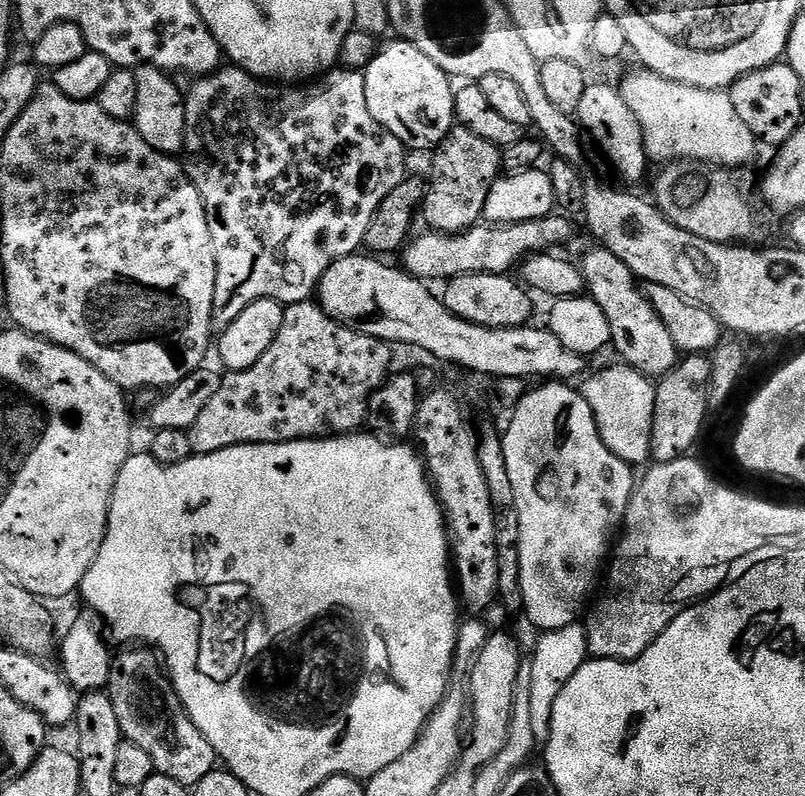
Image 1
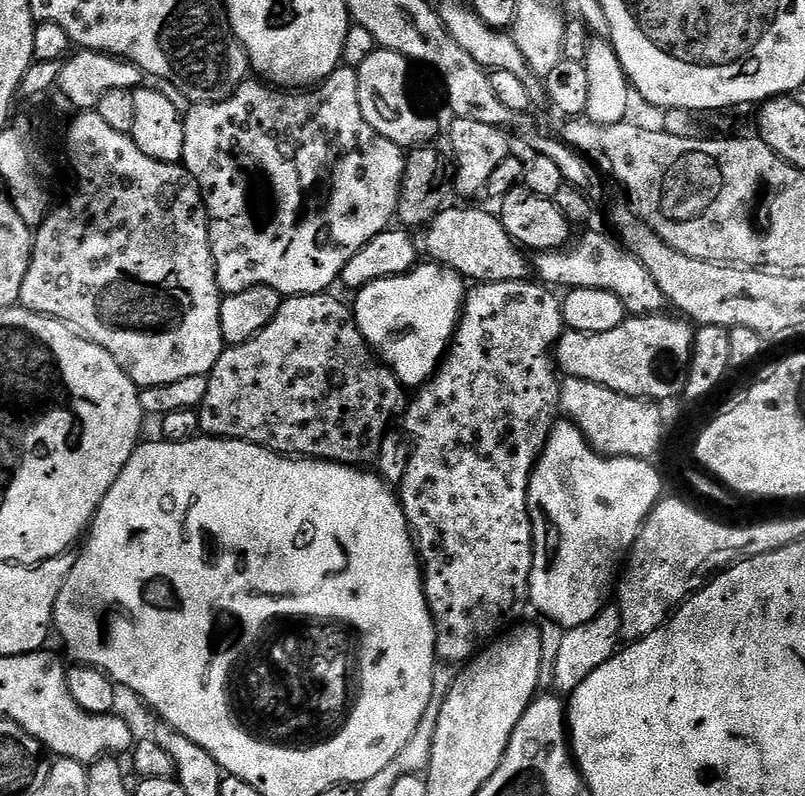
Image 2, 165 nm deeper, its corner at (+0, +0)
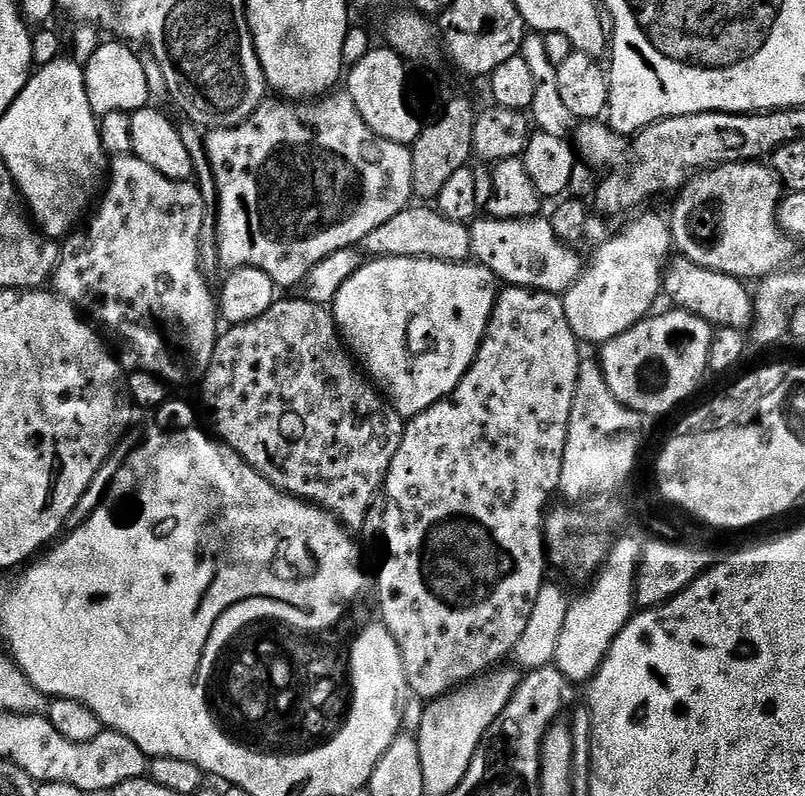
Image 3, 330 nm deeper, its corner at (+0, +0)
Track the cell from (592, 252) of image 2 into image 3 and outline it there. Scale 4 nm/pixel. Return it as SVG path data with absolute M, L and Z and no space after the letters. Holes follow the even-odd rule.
M537 214L522 220L477 218L471 221L470 256L475 263L490 269L497 281L514 288L533 288L536 292L563 294L580 277L582 263L575 247L557 240L551 219Z

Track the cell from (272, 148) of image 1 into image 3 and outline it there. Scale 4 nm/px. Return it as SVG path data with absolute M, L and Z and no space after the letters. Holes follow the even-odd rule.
M336 90L325 94L311 102L289 102L284 98L268 98L259 104L254 114L246 122L236 128L214 128L204 136L204 149L208 155L208 165L212 168L212 176L216 180L216 199L214 201L214 215L216 218L216 249L220 255L220 268L231 270L234 268L257 268L266 274L281 289L299 285L299 282L322 258L334 254L343 248L359 245L382 222L390 222L394 214L409 207L412 195L412 150L411 147L395 144L370 130L358 114L358 106L354 106L354 98L348 96L347 91Z

